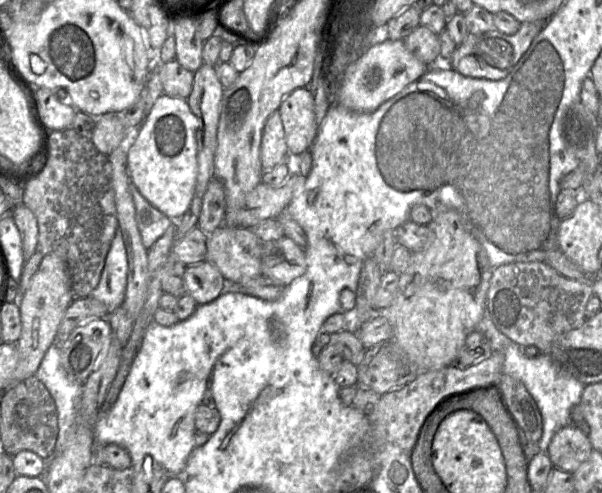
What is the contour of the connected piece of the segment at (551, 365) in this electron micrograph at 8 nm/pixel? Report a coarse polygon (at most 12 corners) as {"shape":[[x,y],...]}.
{"shape":[[486,311],[475,330],[503,351],[503,374],[520,380],[543,420],[540,452],[571,424],[585,384],[497,329]]}

